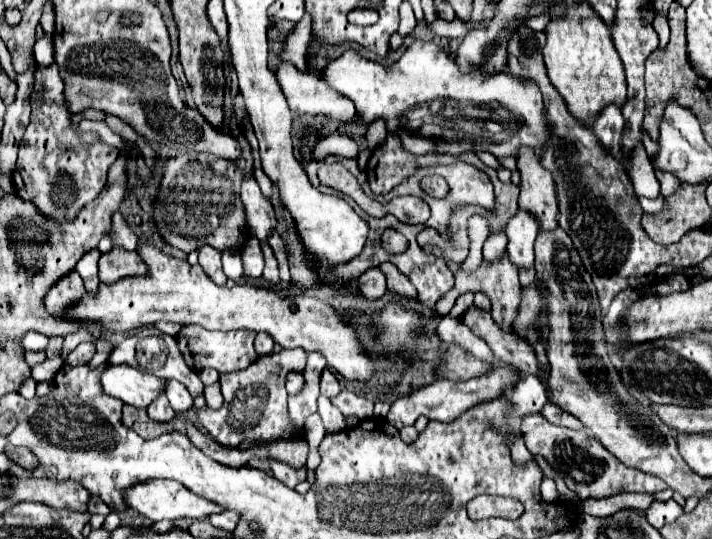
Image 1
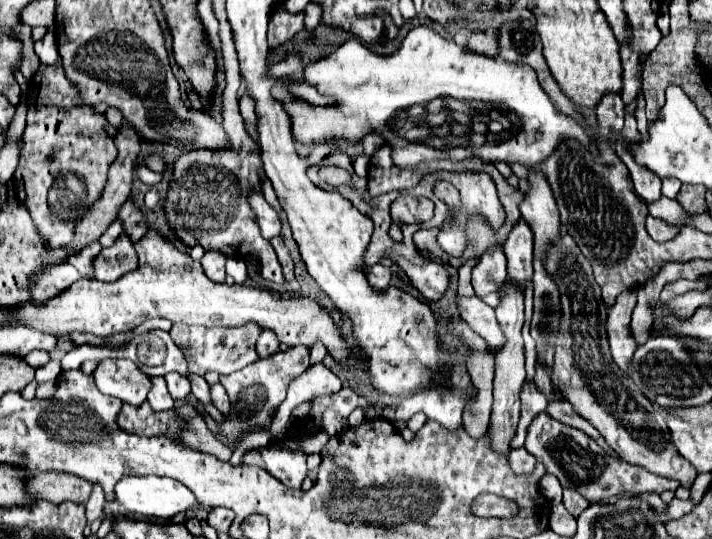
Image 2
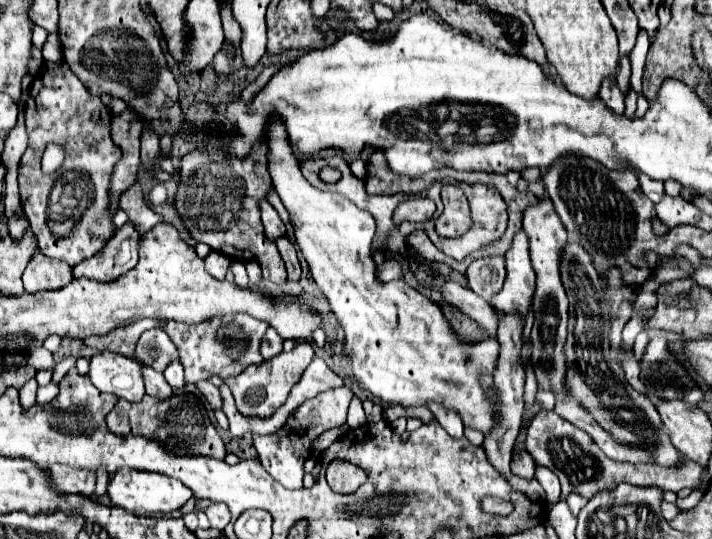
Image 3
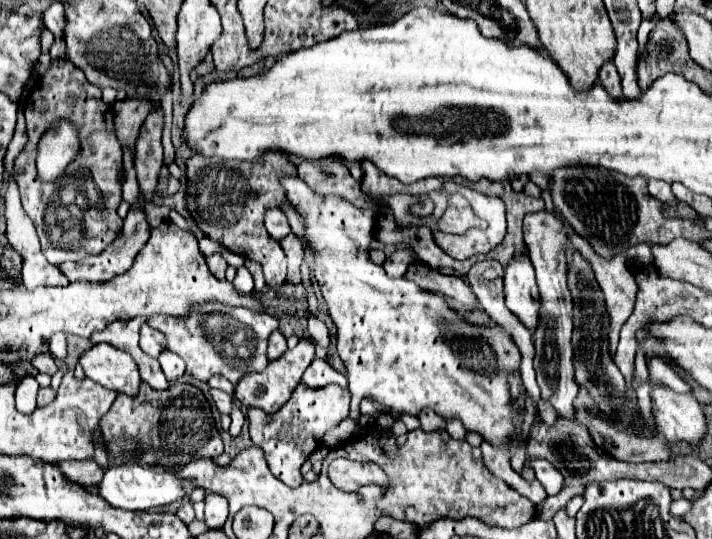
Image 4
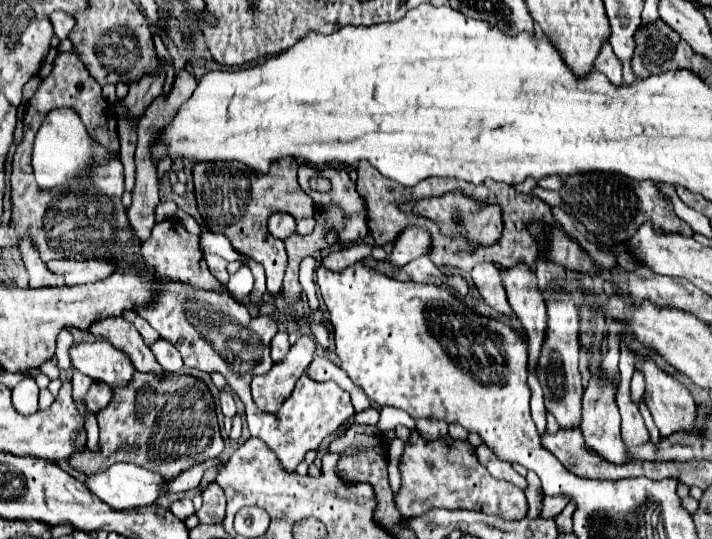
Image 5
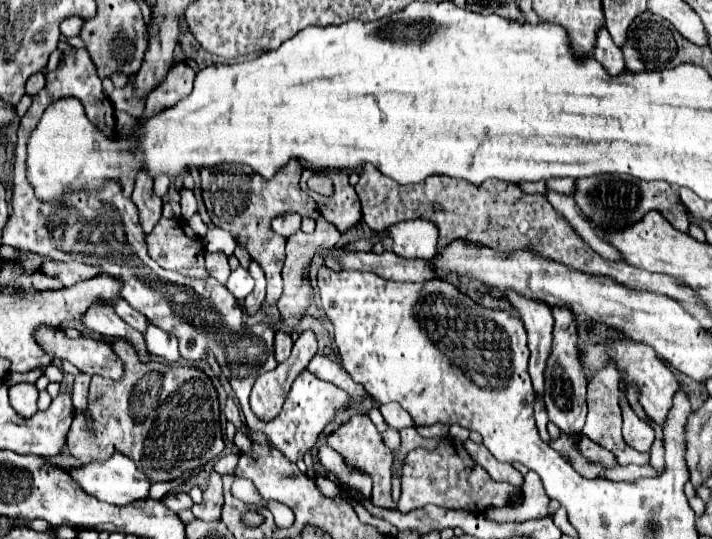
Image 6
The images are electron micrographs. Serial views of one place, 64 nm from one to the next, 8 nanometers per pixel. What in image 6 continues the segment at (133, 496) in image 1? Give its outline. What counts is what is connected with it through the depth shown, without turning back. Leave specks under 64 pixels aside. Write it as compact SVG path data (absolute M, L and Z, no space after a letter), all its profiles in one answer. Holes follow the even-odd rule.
M122 452L112 454L112 458L108 458L108 460L92 460L86 466L72 468L70 476L82 486L84 492L88 492L90 496L94 496L102 502L108 502L108 504L120 504L122 506L122 504L128 504L128 502L134 502L140 498L148 498L148 488L150 488L148 478L144 476L144 472L140 472L136 468L132 458L124 456Z

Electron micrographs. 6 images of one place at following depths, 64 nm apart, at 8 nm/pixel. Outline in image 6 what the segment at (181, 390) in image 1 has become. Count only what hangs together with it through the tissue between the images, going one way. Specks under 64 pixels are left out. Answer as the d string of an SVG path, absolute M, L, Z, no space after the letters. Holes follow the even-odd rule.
M148 324L148 330L142 334L146 340L146 348L148 352L160 356L164 362L178 362L180 360L180 352L176 348L176 338L168 332L164 332L162 328L156 328L156 324Z

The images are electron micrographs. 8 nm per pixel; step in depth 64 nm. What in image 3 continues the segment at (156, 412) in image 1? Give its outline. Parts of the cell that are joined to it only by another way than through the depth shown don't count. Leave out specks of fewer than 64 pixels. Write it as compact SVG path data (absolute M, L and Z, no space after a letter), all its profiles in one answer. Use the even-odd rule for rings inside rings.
M140 364L140 368L142 368L146 392L150 396L154 396L154 398L170 398L172 396L172 388L164 380L164 374L162 372L156 372L154 368L148 368L148 364Z

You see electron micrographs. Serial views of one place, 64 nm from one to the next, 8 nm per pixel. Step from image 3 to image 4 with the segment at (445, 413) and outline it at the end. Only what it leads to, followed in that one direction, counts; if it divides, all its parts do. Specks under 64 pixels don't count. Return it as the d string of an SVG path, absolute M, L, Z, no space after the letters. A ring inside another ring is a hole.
M448 420L446 424L446 432L456 438L456 440L464 440L466 438L466 430L464 430L464 424L460 420Z

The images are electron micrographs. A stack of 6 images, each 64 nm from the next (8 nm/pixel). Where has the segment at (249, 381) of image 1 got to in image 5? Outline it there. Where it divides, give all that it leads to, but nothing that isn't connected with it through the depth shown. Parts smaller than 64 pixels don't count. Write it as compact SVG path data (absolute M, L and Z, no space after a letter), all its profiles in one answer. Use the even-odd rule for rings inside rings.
M300 336L286 358L272 366L270 372L252 378L252 400L264 412L278 412L284 400L292 394L296 380L306 372L316 352L316 342L310 336Z

